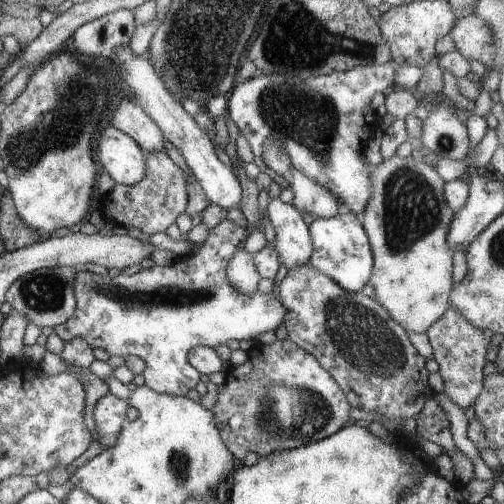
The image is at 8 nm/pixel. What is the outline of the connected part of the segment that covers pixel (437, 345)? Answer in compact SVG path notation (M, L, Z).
M450 305L449 309L434 324L431 324L425 333L433 350L433 358L438 362L438 372L444 382L443 394L461 411L470 408L483 389L485 375L482 369L487 361L491 340L486 339L481 328L471 325L454 305Z

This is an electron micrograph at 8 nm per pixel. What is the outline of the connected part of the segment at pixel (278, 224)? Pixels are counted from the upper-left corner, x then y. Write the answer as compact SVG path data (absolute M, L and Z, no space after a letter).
M279 198L269 199L266 212L276 232L274 248L282 266L292 270L298 265L308 265L313 253L313 240L302 213Z

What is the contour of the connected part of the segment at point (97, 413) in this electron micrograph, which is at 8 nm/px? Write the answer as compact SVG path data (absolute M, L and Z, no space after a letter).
M110 392L97 400L93 411L95 426L100 439L105 445L104 452L115 445L119 437L120 429L127 420L127 408L130 406L127 400L122 400Z

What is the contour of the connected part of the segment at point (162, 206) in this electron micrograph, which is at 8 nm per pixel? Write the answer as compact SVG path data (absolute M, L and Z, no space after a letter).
M164 151L145 153L145 177L134 186L115 184L113 189L101 201L104 218L116 224L117 230L122 231L128 226L134 226L146 234L165 231L176 218L185 212L187 205L187 176Z

